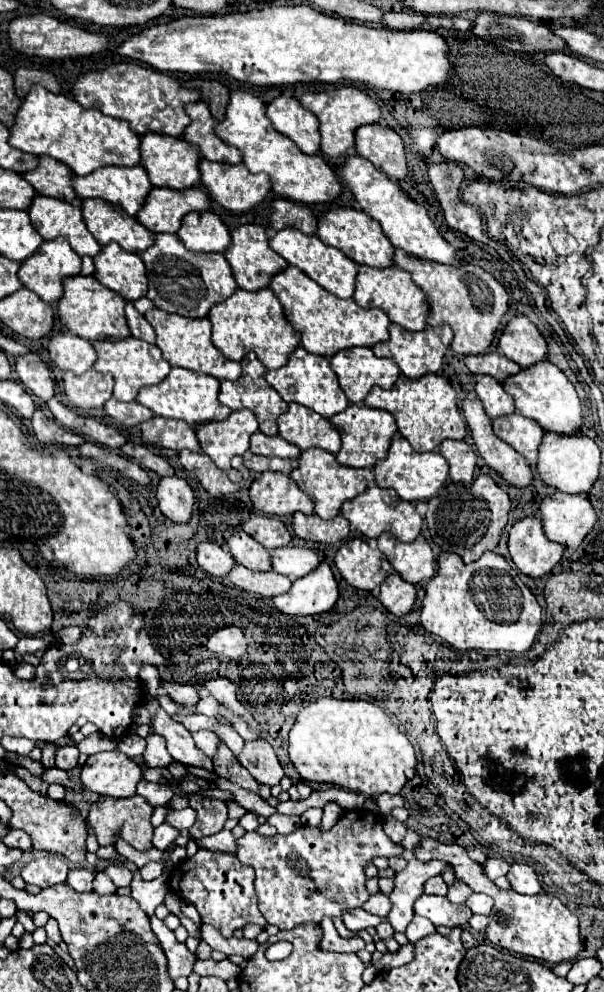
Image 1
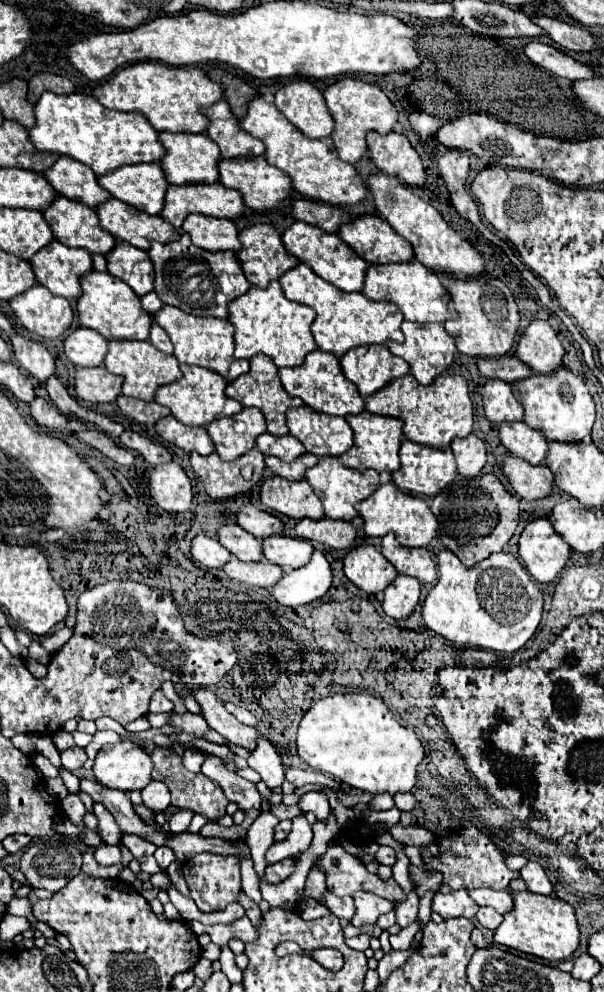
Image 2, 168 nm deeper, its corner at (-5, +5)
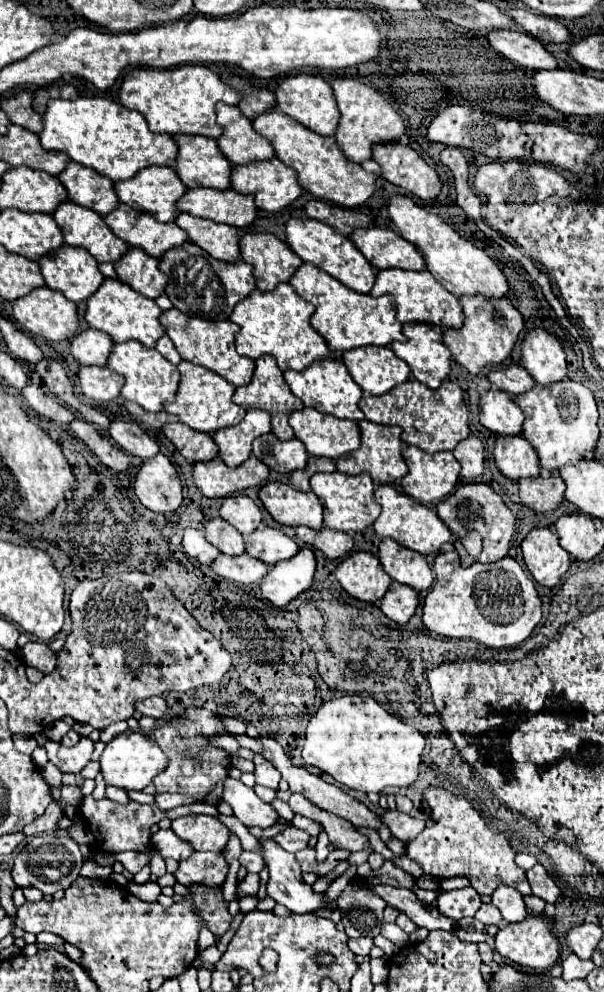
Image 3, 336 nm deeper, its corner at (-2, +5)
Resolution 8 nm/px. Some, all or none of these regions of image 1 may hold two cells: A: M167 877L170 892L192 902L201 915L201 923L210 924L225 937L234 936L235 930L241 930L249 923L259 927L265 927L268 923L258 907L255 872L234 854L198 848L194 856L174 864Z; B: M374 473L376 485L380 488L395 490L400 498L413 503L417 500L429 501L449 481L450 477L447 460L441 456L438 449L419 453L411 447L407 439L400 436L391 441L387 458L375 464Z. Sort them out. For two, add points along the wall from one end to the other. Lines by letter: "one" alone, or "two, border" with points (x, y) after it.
A: one
B: one

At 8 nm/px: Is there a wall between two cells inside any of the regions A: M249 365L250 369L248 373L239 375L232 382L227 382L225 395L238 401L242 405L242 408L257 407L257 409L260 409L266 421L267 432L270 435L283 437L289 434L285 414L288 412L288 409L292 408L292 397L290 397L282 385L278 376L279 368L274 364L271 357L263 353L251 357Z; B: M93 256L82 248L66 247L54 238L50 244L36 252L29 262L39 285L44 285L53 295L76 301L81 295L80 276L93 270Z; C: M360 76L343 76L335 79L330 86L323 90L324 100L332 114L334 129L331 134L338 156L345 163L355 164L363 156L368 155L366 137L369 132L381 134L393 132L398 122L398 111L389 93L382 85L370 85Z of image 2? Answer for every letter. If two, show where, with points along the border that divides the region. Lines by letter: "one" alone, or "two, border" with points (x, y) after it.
A: one
B: one
C: one

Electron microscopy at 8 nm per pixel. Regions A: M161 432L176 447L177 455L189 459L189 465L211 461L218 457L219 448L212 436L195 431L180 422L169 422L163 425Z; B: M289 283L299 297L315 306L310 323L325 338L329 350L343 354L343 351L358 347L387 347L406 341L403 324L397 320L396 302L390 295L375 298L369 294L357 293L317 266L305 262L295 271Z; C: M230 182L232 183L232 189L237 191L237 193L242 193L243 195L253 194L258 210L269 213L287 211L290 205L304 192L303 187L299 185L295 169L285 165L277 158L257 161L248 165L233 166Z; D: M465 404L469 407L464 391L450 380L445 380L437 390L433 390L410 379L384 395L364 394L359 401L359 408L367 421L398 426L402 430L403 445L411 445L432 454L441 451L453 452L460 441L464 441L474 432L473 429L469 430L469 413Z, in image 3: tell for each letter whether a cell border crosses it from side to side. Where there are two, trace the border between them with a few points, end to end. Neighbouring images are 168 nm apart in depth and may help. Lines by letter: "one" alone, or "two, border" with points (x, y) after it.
A: one
B: one
C: one
D: one

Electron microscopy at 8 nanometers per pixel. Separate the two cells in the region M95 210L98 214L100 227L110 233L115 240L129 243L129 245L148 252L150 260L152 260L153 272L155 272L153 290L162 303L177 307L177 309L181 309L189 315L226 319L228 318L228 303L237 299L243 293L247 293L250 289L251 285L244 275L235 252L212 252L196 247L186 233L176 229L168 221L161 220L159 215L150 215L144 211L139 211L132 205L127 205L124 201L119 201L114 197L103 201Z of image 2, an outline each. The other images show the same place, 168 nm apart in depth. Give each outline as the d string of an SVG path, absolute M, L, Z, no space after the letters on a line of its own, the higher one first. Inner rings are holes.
M114 197L95 208L100 227L115 240L123 241L148 252L152 242L170 243L180 237L181 231L161 220L159 215L150 215L119 201Z
M181 231L180 237L170 243L152 242L148 251L150 260L155 272L154 291L159 297L159 301L166 305L171 305L181 309L189 315L199 317L216 317L220 319L228 318L228 303L247 293L250 283L245 277L242 267L233 251L206 251L194 245L189 236Z

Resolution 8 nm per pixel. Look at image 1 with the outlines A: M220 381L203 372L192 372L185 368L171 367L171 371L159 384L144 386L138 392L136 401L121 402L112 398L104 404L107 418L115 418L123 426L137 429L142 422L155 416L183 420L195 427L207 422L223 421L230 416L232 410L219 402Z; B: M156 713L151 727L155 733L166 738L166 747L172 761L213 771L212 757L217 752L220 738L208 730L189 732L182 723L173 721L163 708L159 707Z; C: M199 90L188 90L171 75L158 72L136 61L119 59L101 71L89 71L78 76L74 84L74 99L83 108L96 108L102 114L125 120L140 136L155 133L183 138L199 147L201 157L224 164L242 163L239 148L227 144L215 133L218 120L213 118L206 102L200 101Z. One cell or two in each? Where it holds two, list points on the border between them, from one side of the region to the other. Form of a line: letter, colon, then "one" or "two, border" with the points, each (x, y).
A: two, border (135, 401), (148, 407), (156, 415)
B: two, border (190, 732), (194, 743), (211, 757)
C: two, border (199, 101), (191, 101), (184, 107), (189, 122), (184, 129), (182, 137)

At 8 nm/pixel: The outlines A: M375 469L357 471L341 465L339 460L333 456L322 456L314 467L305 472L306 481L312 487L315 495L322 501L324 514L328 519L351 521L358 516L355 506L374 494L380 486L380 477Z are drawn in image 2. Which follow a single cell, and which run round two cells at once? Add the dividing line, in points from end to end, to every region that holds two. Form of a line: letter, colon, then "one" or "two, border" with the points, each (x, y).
A: one

